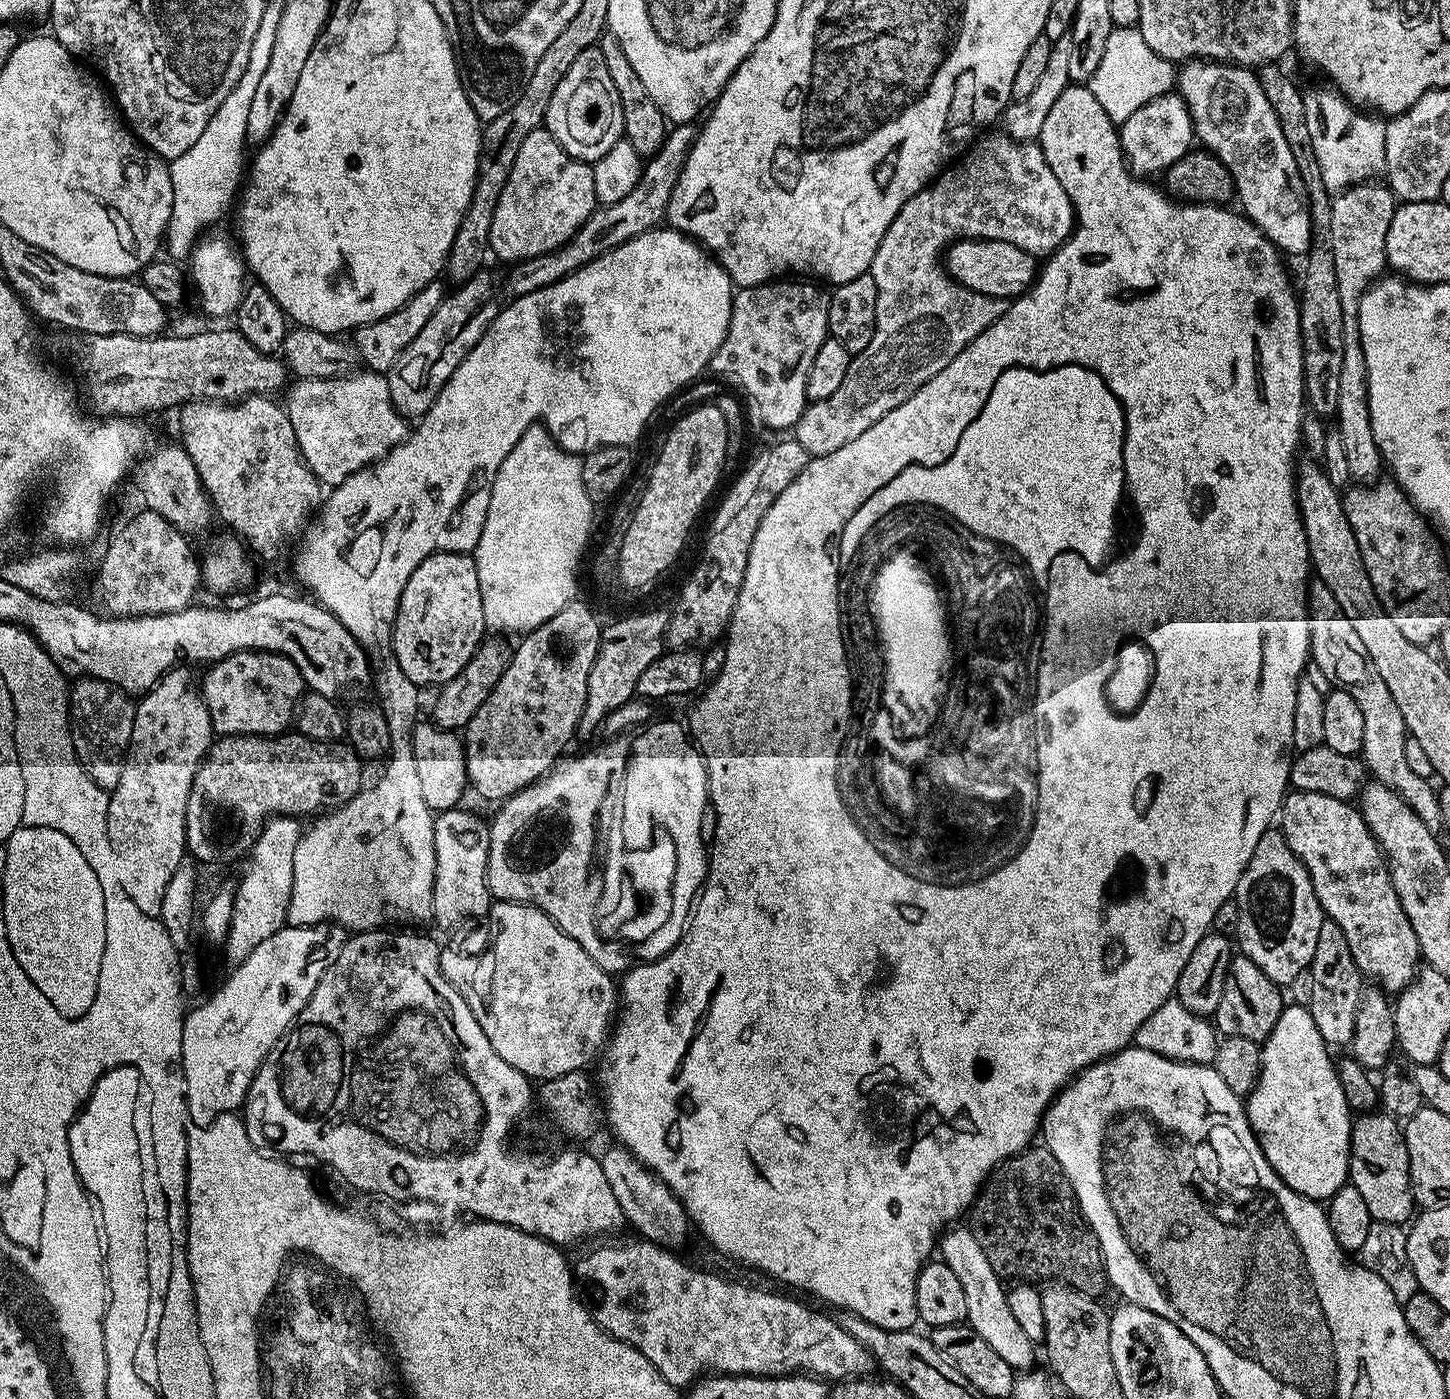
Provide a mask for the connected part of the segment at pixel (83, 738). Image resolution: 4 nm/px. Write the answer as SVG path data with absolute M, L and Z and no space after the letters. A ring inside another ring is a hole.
M73 683L70 688L70 727L72 743L76 745L76 756L80 765L90 774L98 787L111 790L122 779L124 760L132 741L136 704L127 692L112 684L104 688L79 688Z

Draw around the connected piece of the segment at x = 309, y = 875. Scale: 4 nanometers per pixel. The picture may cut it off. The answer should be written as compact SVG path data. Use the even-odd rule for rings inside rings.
M408 762L408 764L392 764L384 772L384 777L377 782L376 785L371 788L371 786L365 787L358 795L356 795L350 802L346 802L341 808L329 811L327 814L321 815L316 825L312 829L305 831L300 837L298 842L298 850L294 852L294 886L292 887L292 901L288 907L288 924L289 925L318 925L327 924L329 922L333 924L343 925L345 929L348 930L380 930L385 926L416 926L419 920L433 919L432 910L432 899L434 898L434 888L435 888L435 822L434 813L432 807L426 802L425 795L422 794L422 781L418 778L418 766L414 762Z

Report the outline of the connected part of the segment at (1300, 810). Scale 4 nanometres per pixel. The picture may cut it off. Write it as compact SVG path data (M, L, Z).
M1292 790L1285 795L1280 806L1278 828L1284 833L1290 850L1306 866L1310 882L1314 886L1314 894L1325 917L1333 920L1341 927L1342 934L1346 934L1350 954L1354 954L1354 962L1359 966L1361 973L1365 977L1373 976L1377 980L1373 981L1385 993L1403 992L1415 978L1422 960L1418 938L1414 934L1414 926L1410 926L1410 918L1406 918L1402 910L1402 902L1398 902L1398 894L1394 894L1394 886L1388 873L1388 861L1384 859L1380 843L1368 829L1368 823L1359 807L1346 800L1330 798L1326 794Z

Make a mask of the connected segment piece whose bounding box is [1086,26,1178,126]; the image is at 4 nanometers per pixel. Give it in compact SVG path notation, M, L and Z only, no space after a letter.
M1113 27L1106 42L1106 54L1102 54L1102 63L1098 65L1098 70L1094 70L1086 86L1092 91L1094 98L1098 98L1098 106L1102 106L1112 123L1118 126L1123 120L1130 118L1134 110L1146 106L1146 102L1173 91L1177 80L1178 72L1173 61L1163 60L1158 54L1154 54L1154 50L1146 46L1146 38L1142 38L1139 27Z

